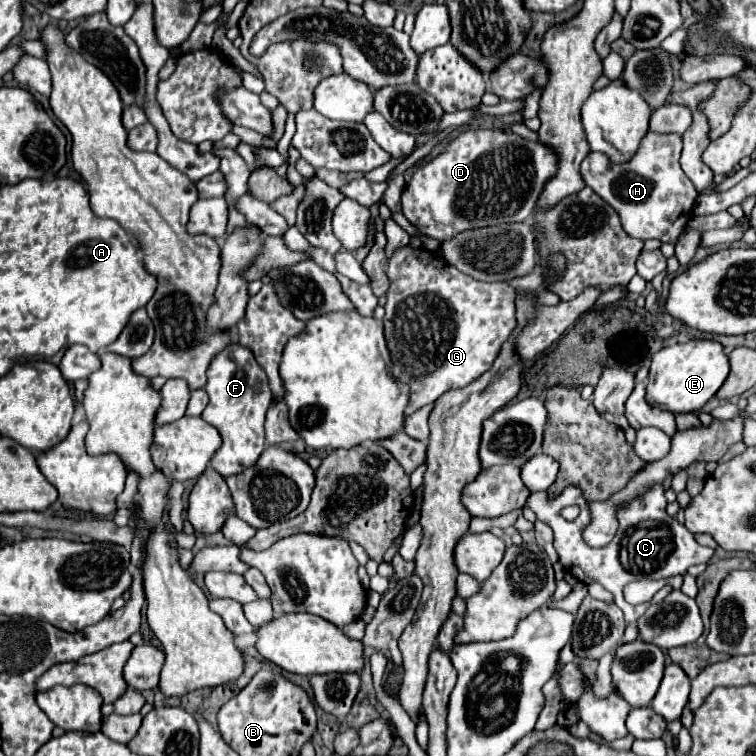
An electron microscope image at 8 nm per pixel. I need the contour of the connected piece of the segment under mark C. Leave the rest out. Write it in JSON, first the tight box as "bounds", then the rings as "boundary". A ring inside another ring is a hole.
{"bounds":[528,485,714,623],"boundary":[[[650,485],[642,495],[634,497],[628,505],[618,509],[618,533],[614,535],[614,541],[610,541],[610,545],[606,545],[604,549],[594,549],[586,545],[582,537],[584,527],[590,523],[590,507],[578,487],[566,487],[562,489],[562,493],[558,493],[558,497],[550,497],[548,491],[532,493],[528,497],[528,507],[538,515],[540,521],[548,523],[554,529],[554,547],[560,555],[564,569],[586,585],[598,581],[604,589],[608,589],[614,595],[614,601],[622,609],[628,623],[634,623],[650,605],[660,603],[672,589],[664,585],[652,597],[652,601],[642,605],[630,605],[622,595],[626,583],[682,575],[690,565],[708,563],[714,555],[714,549],[698,545],[694,541],[694,535],[682,523],[678,523],[674,517],[666,513],[666,497],[662,485]],[[568,505],[576,505],[580,509],[580,515],[574,521],[566,521],[564,517],[558,515],[560,509]]]}

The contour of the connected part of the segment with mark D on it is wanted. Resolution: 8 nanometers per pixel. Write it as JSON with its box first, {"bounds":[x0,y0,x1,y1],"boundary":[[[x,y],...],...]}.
{"bounds":[402,129,560,245],"boundary":[[[468,129],[446,143],[446,147],[434,159],[414,171],[402,193],[402,213],[420,235],[432,237],[440,245],[442,241],[450,241],[450,237],[456,237],[466,229],[526,221],[536,209],[536,201],[544,189],[544,183],[556,175],[558,161],[560,157],[556,151],[540,141],[528,141],[498,129]]]}

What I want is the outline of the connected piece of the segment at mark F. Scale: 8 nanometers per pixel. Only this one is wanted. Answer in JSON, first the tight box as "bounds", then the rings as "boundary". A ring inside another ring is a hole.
{"bounds":[202,343,272,475],"boundary":[[[238,343],[226,345],[208,367],[206,393],[210,397],[202,419],[214,425],[222,437],[222,447],[212,457],[212,467],[222,475],[234,475],[254,465],[264,451],[264,417],[272,403],[272,391],[264,369],[258,365],[250,349]]]}

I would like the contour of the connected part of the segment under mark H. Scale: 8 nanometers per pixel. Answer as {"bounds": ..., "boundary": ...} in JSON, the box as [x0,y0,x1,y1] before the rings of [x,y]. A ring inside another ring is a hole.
{"bounds":[580,133,694,243],"boundary":[[[648,133],[642,139],[642,145],[638,147],[638,153],[626,161],[626,165],[610,165],[610,159],[604,157],[604,153],[590,153],[582,165],[580,165],[580,175],[582,181],[594,189],[612,209],[618,211],[618,217],[622,221],[622,229],[630,237],[636,239],[658,239],[662,243],[678,243],[680,233],[686,229],[686,223],[690,219],[692,207],[694,207],[694,185],[686,177],[686,173],[680,167],[680,151],[682,151],[682,137],[680,135],[658,135],[658,133]]]}

